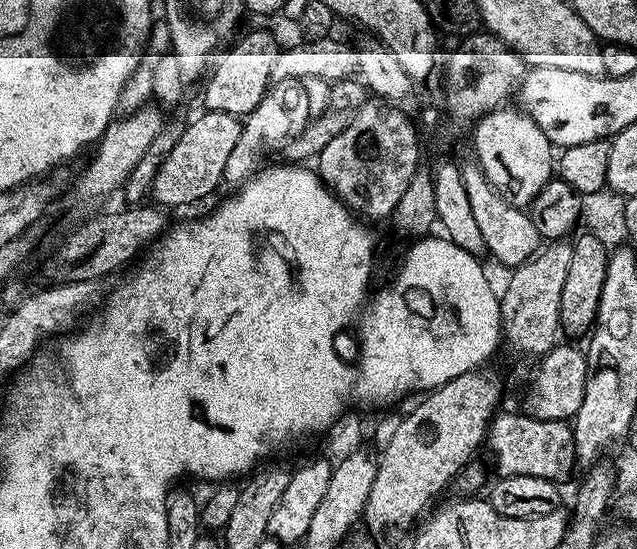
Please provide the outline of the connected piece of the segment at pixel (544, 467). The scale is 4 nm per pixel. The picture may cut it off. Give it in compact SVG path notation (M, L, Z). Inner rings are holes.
M521 410L498 411L489 424L488 446L498 477L526 476L562 482L578 467L573 430L564 420L540 420Z

